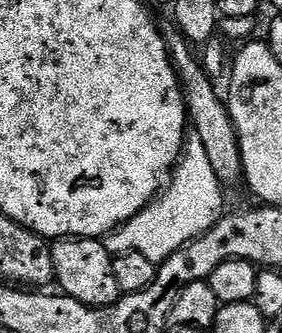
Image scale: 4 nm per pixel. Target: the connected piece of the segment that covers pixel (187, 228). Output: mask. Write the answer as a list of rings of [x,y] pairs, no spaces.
[[[189,131],[184,138],[184,150],[176,162],[176,167],[166,187],[161,191],[159,197],[147,204],[137,216],[130,218],[119,228],[103,237],[106,250],[113,256],[137,252],[144,255],[145,258],[150,258],[150,262],[154,262],[157,266],[165,264],[178,250],[182,250],[189,242],[206,234],[206,230],[213,228],[220,221],[221,216],[225,215],[224,192],[226,192],[225,185],[220,183],[218,174],[214,174],[214,166],[211,164],[209,156],[206,155],[206,149],[202,147],[202,138],[198,138],[196,132]]]

